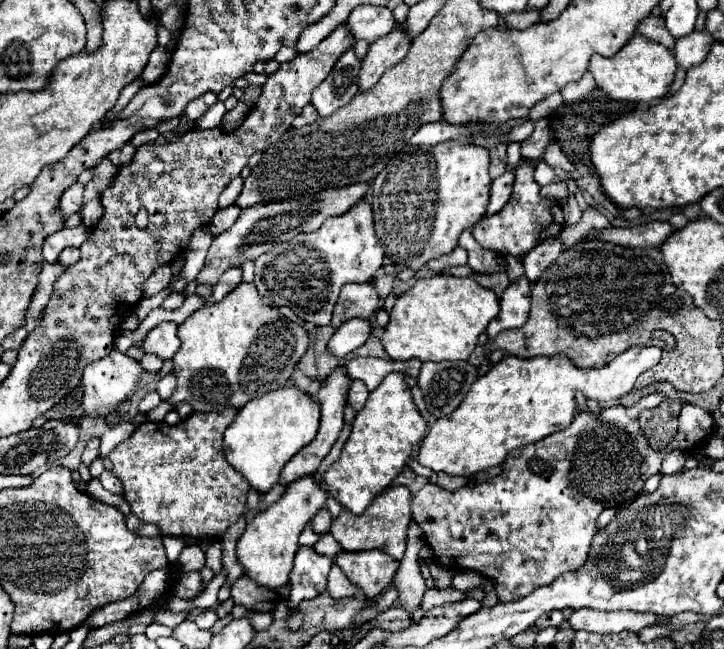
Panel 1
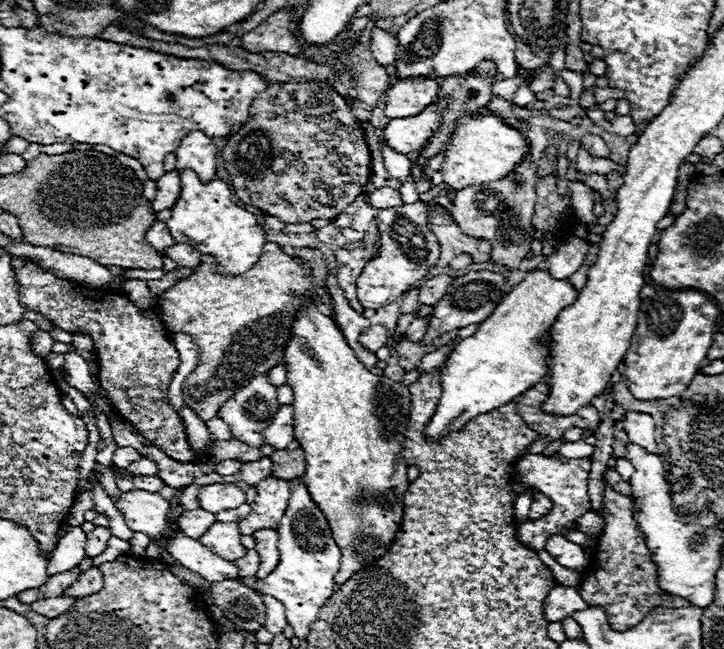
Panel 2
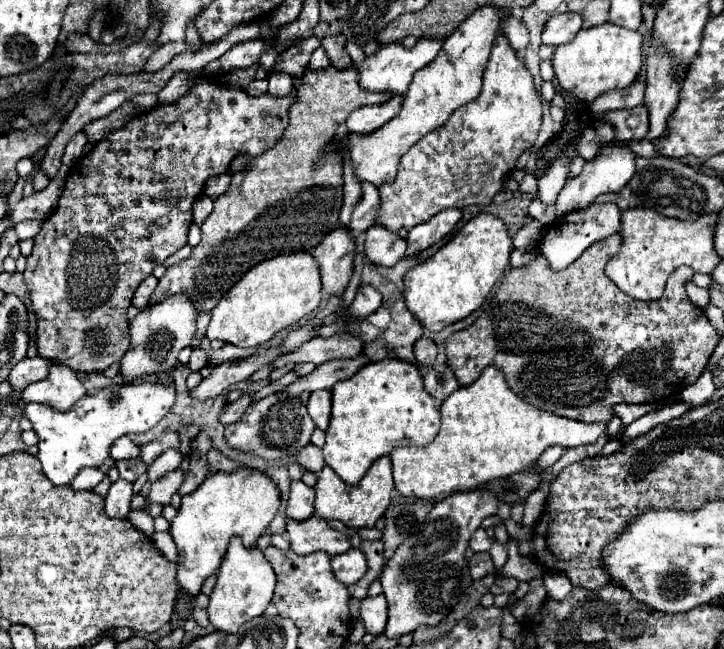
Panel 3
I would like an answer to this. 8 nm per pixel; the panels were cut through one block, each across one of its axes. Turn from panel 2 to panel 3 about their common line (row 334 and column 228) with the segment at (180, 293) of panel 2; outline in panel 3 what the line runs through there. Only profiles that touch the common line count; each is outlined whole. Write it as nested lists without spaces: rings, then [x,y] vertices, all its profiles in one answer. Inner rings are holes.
[[[334,66],[326,70],[306,70],[302,78],[294,78],[294,88],[298,90],[300,98],[290,108],[290,124],[284,132],[284,140],[280,140],[268,152],[252,158],[244,172],[232,174],[228,192],[214,200],[214,212],[202,224],[202,242],[192,250],[190,258],[166,270],[150,298],[150,304],[162,302],[176,292],[186,292],[198,310],[212,310],[250,268],[280,254],[312,252],[312,248],[316,248],[316,244],[320,244],[320,240],[324,240],[324,236],[338,226],[342,188],[336,186],[343,184],[343,157],[338,152],[324,154],[324,150],[334,144],[338,126],[346,122],[352,110],[366,104],[384,104],[392,96],[364,92],[364,88],[360,88],[356,68],[340,70]]]

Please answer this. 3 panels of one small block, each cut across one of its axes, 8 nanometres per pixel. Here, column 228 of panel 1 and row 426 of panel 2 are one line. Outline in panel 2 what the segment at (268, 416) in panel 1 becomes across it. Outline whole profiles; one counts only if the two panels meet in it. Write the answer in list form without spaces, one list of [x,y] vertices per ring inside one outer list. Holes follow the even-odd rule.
[[[544,270],[528,272],[526,278],[500,300],[496,312],[492,312],[472,336],[458,342],[444,360],[440,368],[442,396],[434,416],[426,424],[424,436],[440,438],[448,432],[456,432],[474,416],[492,412],[534,388],[548,370],[546,350],[538,340],[576,296],[576,290],[566,280],[554,280]]]

